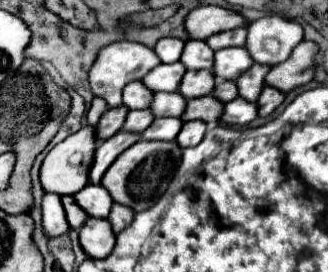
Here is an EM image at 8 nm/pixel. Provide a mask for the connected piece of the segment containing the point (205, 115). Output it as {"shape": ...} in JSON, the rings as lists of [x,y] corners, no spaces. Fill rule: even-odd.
{"shape":[[[212,95],[198,97],[198,99],[190,99],[186,103],[184,115],[180,119],[182,121],[194,121],[194,119],[198,119],[198,121],[204,121],[208,125],[214,125],[220,119],[222,109],[224,109],[224,103],[220,103]]]}

